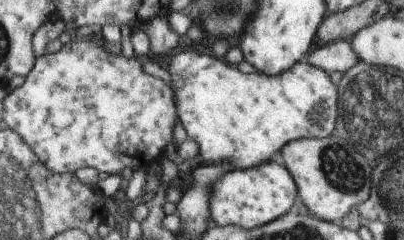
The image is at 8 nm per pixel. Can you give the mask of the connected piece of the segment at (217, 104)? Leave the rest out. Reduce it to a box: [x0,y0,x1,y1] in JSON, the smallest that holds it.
[167,51,337,169]

